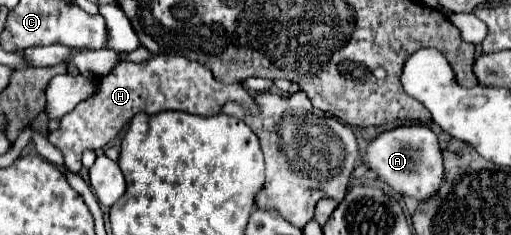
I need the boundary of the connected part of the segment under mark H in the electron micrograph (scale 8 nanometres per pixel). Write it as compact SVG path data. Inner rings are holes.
M152 55L144 63L118 63L110 75L96 79L96 93L66 113L60 119L60 127L48 137L50 143L64 153L66 169L74 173L80 171L80 157L86 149L104 149L140 111L149 115L162 111L186 111L210 117L218 115L226 101L238 101L256 111L252 95L242 85L224 85L216 81L202 63L180 55Z

